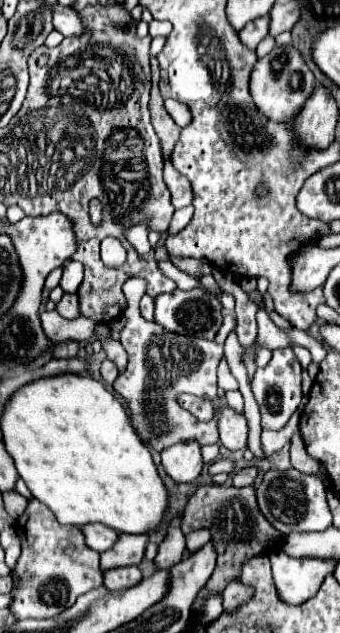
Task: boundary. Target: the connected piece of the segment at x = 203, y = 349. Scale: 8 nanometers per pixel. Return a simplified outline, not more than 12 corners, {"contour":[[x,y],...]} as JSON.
{"contour":[[142,279],[124,283],[114,389],[136,433],[162,451],[218,441],[218,423],[176,403],[216,399],[214,341],[170,335],[138,315]]}

